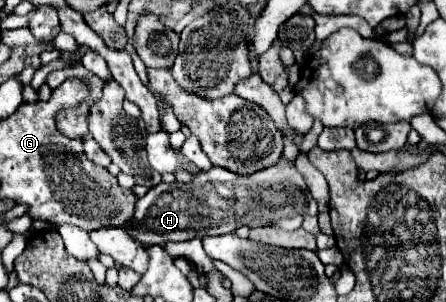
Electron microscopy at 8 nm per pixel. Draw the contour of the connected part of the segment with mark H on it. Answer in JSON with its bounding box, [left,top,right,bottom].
[126,158,318,246]

